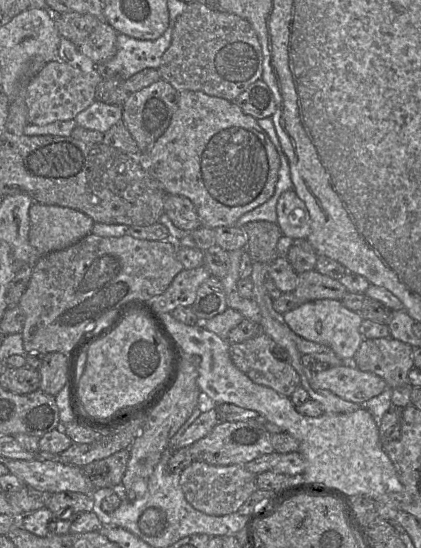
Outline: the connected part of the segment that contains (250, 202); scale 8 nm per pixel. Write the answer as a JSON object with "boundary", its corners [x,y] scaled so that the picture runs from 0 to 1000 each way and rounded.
{"boundary":[[[477,166],[423,168],[423,192],[399,234],[359,272],[333,276],[325,290],[397,354],[439,358],[461,372],[477,412],[504,418],[558,412],[577,391],[648,358],[663,325],[663,283],[610,219],[582,208],[556,184],[499,175]]]}

